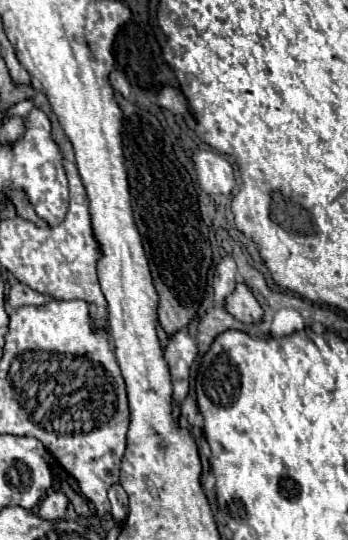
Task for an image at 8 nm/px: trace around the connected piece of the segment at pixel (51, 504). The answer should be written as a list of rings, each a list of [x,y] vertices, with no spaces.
[[[50,491],[48,497],[38,507],[38,517],[48,519],[48,521],[58,521],[64,517],[66,507],[68,507],[66,495],[60,491]]]

